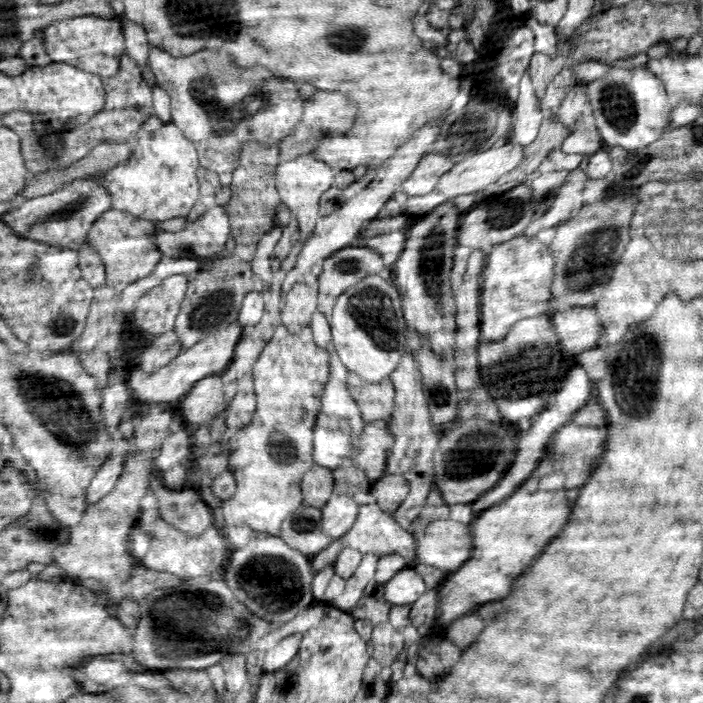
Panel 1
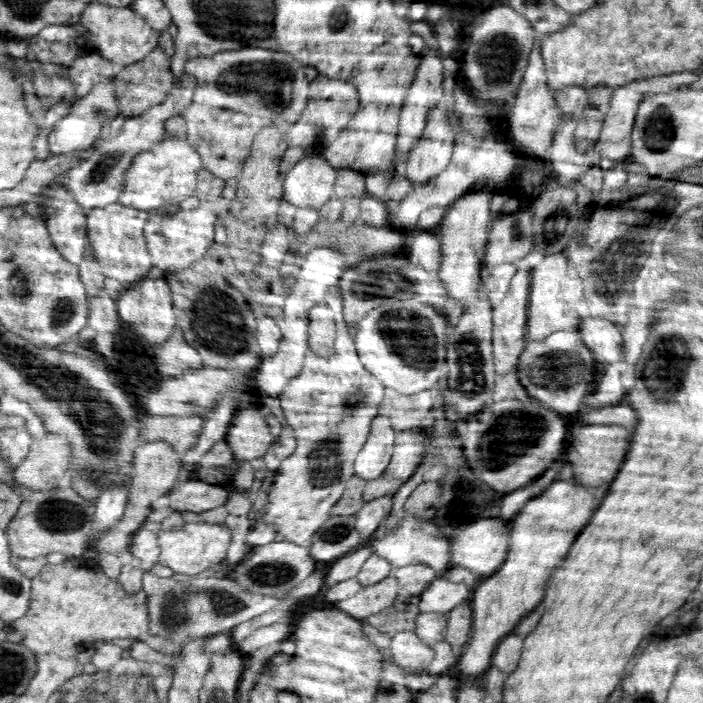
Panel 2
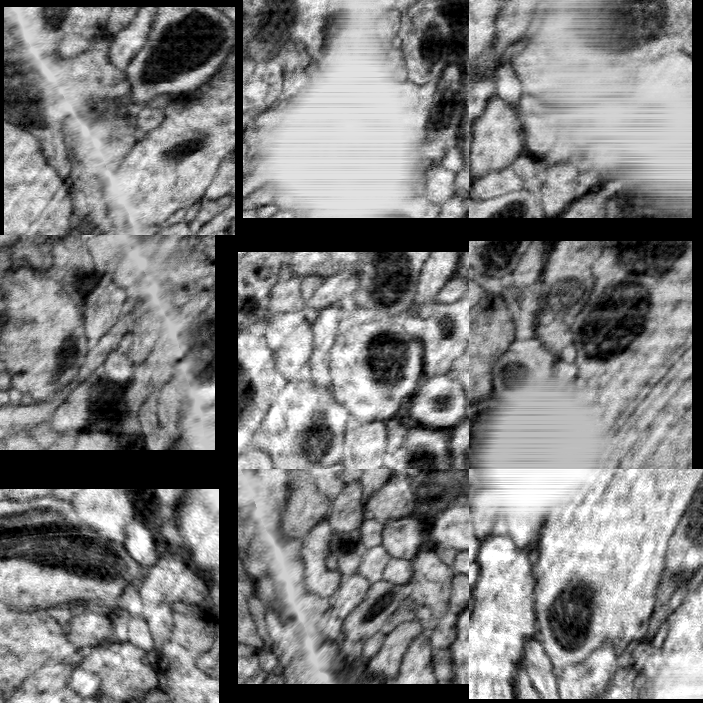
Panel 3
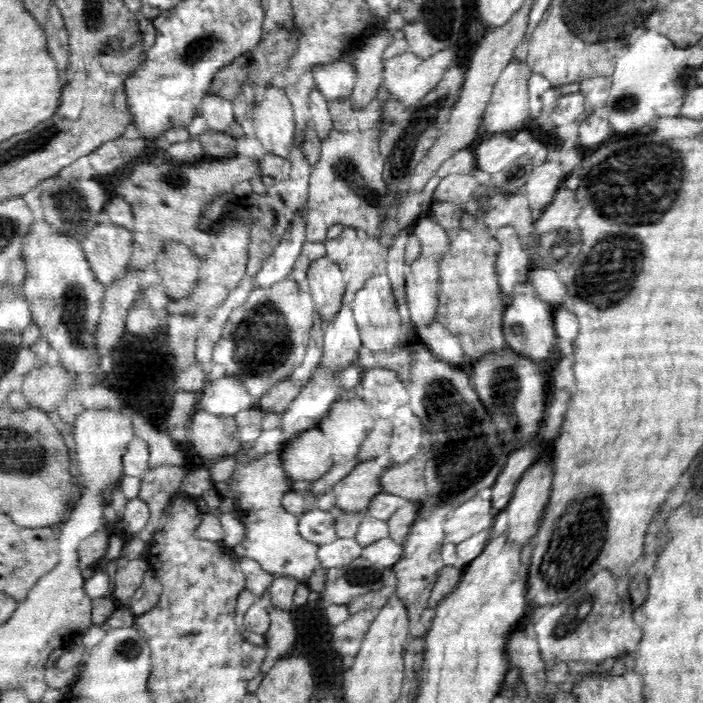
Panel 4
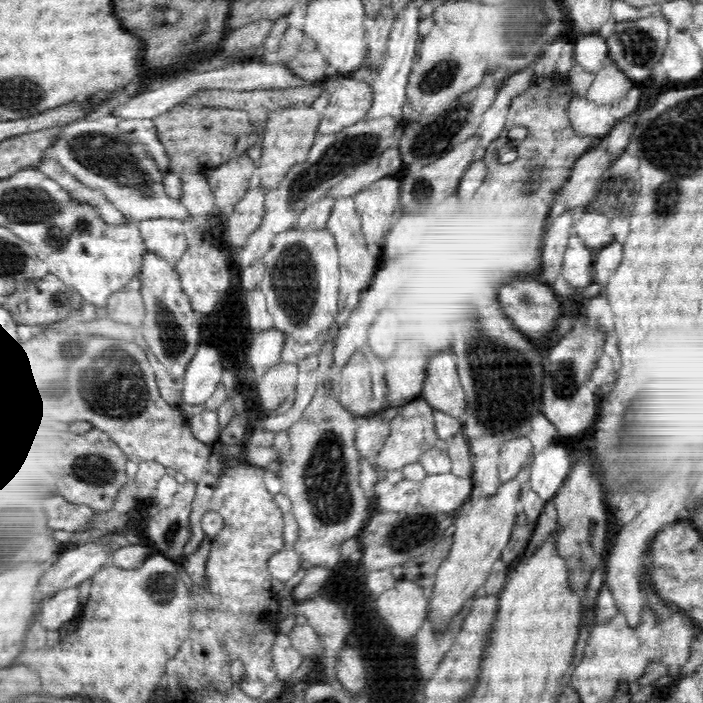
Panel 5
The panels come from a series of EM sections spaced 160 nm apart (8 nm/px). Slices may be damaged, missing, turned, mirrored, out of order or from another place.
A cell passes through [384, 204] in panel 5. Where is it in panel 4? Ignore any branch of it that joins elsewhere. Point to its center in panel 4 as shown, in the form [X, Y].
[326, 282]

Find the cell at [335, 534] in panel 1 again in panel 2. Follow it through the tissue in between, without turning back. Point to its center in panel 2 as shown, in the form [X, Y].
[370, 520]

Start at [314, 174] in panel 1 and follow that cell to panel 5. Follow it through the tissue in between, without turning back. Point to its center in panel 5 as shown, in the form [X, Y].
[336, 24]

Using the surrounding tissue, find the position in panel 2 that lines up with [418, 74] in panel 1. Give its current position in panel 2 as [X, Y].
[390, 50]

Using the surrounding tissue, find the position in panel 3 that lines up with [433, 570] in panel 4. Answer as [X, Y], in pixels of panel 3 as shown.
[446, 576]

